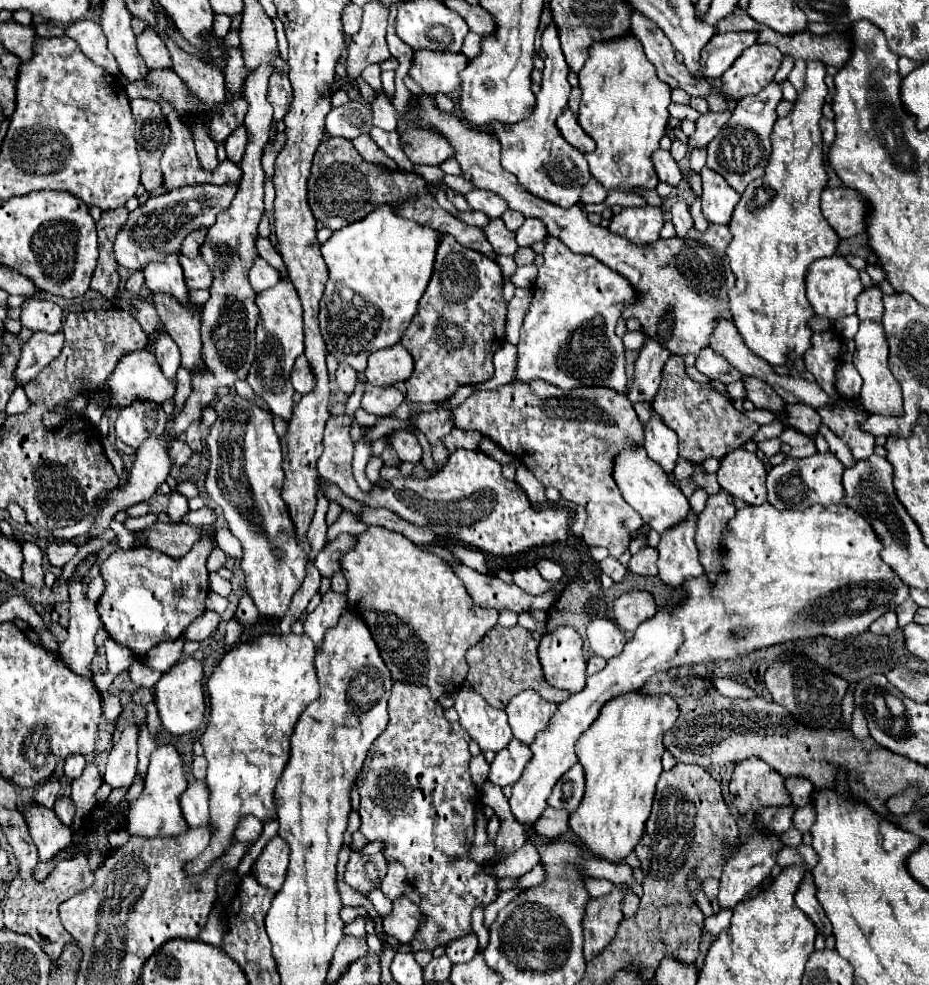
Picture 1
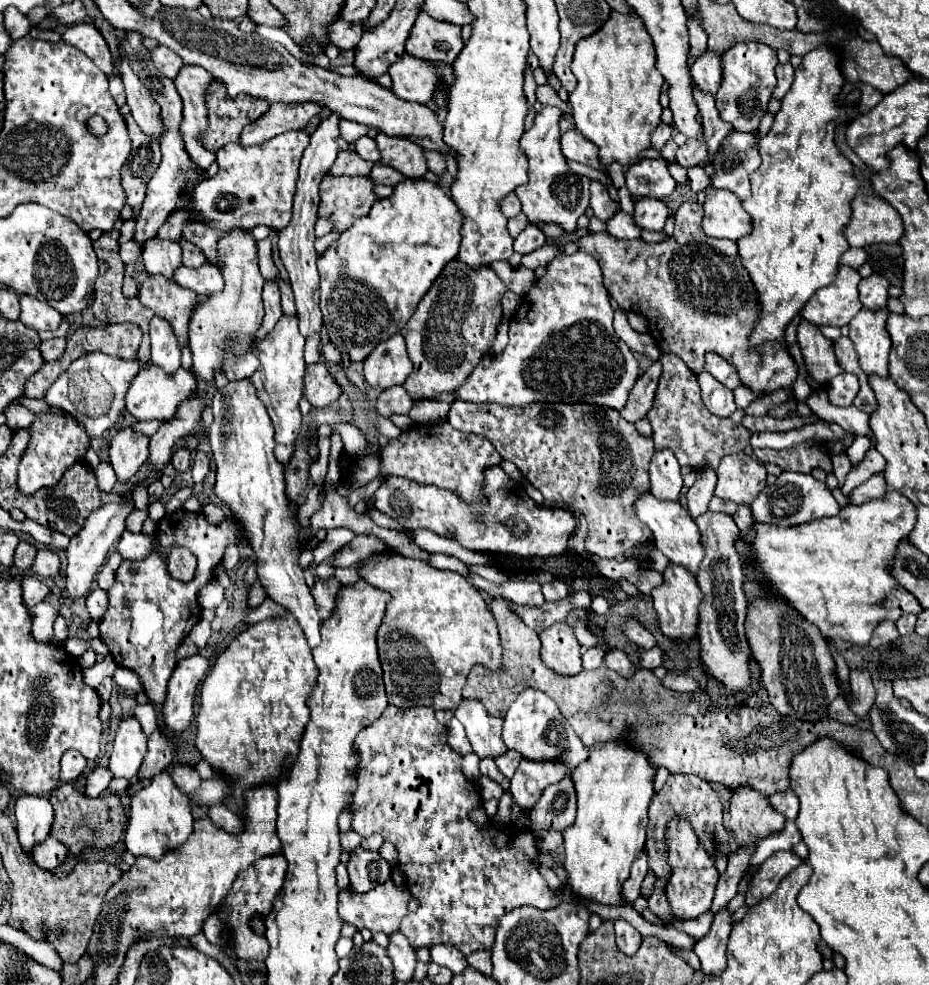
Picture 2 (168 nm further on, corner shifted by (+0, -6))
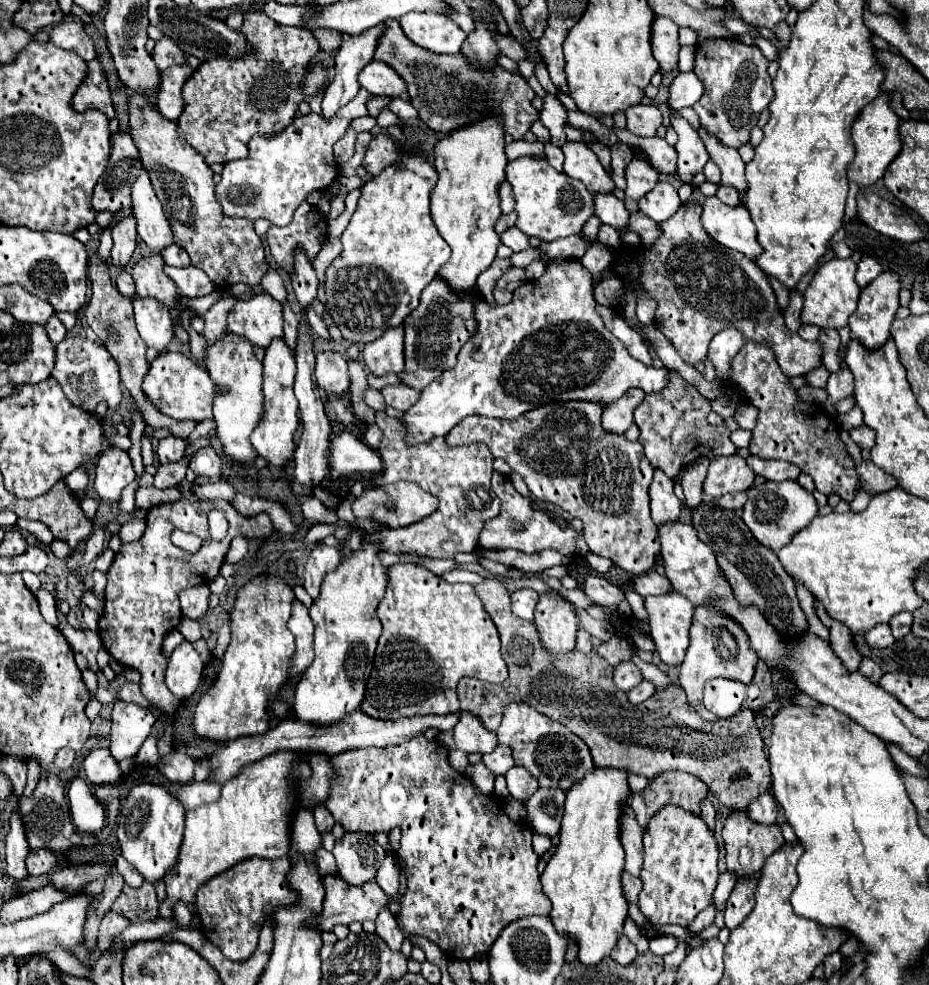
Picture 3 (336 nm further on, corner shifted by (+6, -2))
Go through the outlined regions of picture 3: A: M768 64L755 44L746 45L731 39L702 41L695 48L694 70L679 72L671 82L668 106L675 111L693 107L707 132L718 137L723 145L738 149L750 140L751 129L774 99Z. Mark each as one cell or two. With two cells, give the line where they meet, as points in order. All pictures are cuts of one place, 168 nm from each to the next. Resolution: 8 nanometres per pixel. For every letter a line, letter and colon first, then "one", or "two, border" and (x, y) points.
A: two, border (693, 70), (704, 88), (700, 98), (693, 106)

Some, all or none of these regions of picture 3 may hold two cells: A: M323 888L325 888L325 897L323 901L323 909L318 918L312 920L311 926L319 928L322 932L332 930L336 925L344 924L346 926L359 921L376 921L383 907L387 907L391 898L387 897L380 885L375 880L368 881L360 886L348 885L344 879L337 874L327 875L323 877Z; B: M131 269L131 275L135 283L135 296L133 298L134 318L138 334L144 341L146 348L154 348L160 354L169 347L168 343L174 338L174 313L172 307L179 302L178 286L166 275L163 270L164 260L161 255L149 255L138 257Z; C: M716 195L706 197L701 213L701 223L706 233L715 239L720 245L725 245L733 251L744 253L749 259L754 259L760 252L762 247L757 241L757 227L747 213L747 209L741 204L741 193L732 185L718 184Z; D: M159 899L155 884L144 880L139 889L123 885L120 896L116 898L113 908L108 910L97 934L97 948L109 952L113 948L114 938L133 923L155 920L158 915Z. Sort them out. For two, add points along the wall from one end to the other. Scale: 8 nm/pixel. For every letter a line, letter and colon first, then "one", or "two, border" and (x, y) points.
A: one
B: two, border (134, 297), (153, 297), (171, 311)
C: two, border (715, 196), (726, 204), (740, 204)
D: two, border (111, 909), (122, 914), (133, 921)

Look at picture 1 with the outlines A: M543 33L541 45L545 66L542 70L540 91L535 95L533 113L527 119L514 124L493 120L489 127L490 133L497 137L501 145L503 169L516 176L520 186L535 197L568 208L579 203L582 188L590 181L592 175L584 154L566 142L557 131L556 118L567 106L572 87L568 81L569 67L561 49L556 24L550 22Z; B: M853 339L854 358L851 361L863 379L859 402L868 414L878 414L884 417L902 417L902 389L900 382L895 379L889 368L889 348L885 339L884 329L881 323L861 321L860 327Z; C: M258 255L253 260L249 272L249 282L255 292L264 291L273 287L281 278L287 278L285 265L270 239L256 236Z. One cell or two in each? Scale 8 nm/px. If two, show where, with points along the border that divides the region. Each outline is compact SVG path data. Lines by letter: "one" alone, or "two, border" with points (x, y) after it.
A: one
B: one
C: two, border (258, 255), (275, 267), (281, 277)

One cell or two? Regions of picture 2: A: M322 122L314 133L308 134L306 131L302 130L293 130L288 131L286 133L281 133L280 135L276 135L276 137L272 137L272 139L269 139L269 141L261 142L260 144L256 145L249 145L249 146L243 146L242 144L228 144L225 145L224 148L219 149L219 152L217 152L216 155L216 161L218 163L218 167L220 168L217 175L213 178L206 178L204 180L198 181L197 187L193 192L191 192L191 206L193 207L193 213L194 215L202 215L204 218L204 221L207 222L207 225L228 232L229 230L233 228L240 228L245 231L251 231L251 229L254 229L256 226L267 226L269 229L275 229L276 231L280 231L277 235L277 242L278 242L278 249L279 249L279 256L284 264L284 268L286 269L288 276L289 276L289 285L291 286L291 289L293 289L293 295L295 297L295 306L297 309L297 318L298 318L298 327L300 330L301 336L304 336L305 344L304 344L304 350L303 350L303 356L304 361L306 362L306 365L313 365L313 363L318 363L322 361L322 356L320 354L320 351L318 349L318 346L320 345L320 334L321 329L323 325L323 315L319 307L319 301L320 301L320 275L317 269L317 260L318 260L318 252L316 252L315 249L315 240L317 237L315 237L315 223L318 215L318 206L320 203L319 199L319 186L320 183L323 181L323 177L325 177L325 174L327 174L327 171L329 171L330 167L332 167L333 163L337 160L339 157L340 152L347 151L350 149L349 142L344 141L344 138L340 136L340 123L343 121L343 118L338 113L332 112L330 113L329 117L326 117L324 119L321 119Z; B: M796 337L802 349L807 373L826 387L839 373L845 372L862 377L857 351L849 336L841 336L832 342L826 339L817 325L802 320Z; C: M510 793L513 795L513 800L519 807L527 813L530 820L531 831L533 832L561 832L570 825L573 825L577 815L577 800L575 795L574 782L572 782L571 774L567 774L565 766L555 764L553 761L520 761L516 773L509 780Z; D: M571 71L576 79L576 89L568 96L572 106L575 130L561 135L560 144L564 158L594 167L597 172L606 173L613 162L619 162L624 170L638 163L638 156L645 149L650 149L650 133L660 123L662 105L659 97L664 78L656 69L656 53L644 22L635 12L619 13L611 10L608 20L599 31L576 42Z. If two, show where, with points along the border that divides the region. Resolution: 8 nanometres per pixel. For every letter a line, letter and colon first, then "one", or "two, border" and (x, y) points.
A: two, border (310, 135), (309, 143), (299, 161), (290, 220), (280, 231)
B: two, border (834, 342), (834, 354), (843, 371)
C: two, border (567, 775), (550, 784), (526, 812)
D: two, border (575, 130), (579, 130), (596, 146), (599, 161), (606, 168)

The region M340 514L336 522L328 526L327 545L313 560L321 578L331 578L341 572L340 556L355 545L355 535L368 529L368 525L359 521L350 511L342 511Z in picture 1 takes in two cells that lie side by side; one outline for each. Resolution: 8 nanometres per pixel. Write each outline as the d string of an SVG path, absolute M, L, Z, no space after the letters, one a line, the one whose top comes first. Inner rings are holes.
M342 511L340 514L336 522L328 526L329 528L326 532L327 543L334 541L342 533L349 533L355 536L364 533L368 529L368 525L359 521L350 511Z
M342 533L334 539L334 541L327 543L322 551L318 553L316 559L313 560L321 578L332 577L341 572L341 565L339 558L349 551L355 545L355 536L349 533Z

